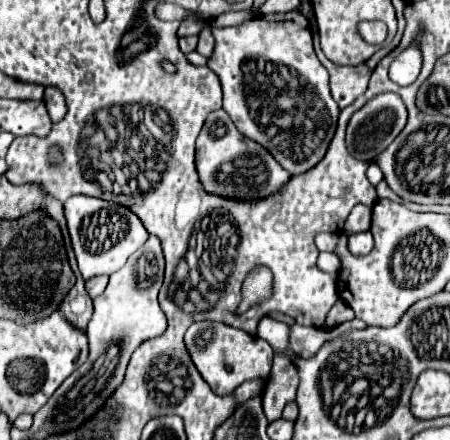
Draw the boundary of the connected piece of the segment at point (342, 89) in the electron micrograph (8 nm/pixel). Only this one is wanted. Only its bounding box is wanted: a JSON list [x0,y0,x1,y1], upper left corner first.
[312,22,402,108]

